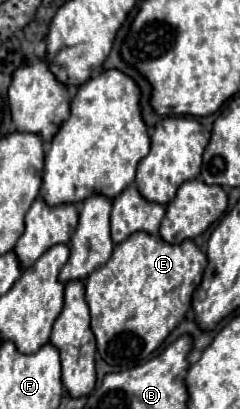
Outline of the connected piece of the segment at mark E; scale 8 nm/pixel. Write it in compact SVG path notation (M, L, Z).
M134 232L116 244L110 260L86 278L86 302L92 316L90 328L102 360L120 368L146 362L184 320L204 266L206 254L192 240L168 244L160 236Z

